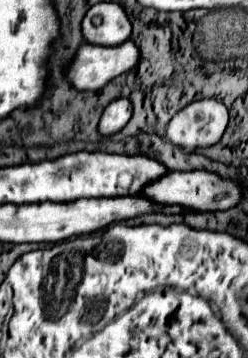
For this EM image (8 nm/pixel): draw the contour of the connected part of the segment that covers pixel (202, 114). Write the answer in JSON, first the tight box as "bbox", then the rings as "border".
{"bbox":[165,98,229,150],"border":[[[211,98],[195,100],[191,106],[185,106],[171,118],[165,138],[185,150],[197,150],[205,146],[213,146],[223,136],[229,114],[221,102]]]}

